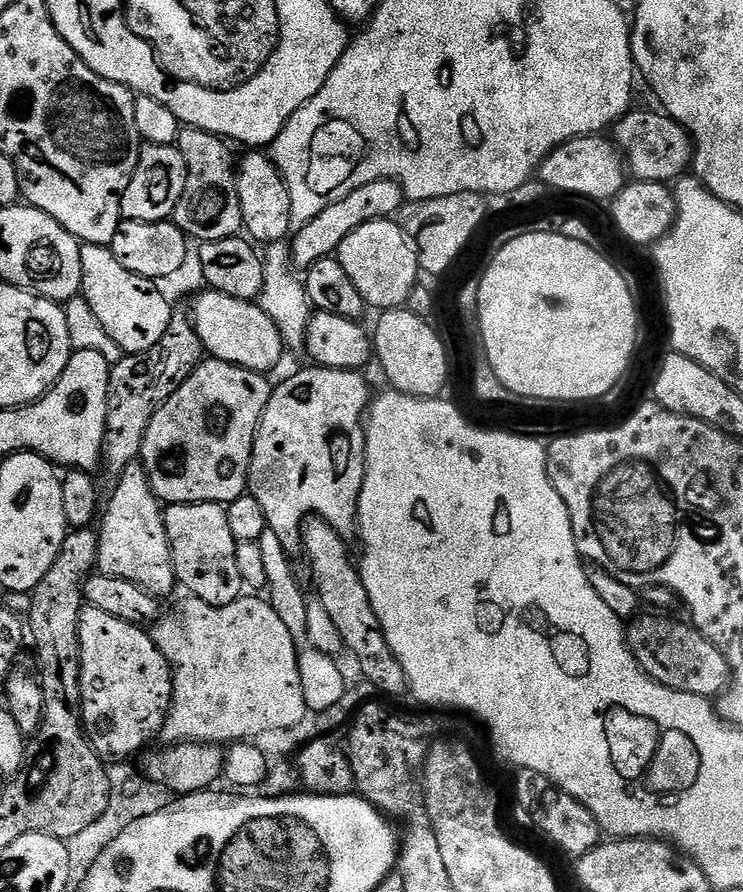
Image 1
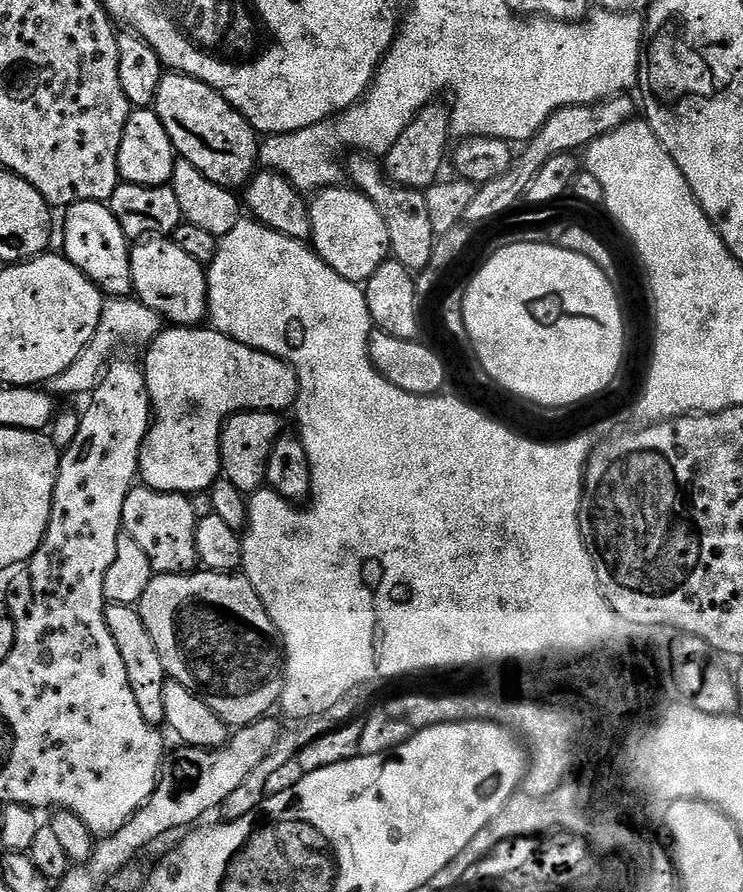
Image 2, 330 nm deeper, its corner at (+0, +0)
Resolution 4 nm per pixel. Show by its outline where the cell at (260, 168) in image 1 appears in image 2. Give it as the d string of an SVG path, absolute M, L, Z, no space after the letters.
M169 71L158 86L154 111L162 126L166 126L179 159L189 160L210 182L240 190L252 179L260 159L258 133L238 109L206 82Z

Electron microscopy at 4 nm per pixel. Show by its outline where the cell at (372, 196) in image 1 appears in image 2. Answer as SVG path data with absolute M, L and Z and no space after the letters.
M433 102L428 104L417 116L398 134L398 142L390 146L390 150L384 153L382 163L384 171L388 173L388 179L393 184L400 184L403 188L418 188L426 190L430 185L441 179L446 157L450 152L448 140L452 130L452 114L447 103Z

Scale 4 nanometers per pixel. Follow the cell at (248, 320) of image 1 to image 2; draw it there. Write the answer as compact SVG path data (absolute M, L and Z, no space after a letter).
M149 238L139 241L132 248L130 274L135 299L150 306L150 310L157 312L169 325L200 326L205 323L208 315L208 273L205 265L194 262L194 258L185 254L171 238Z

